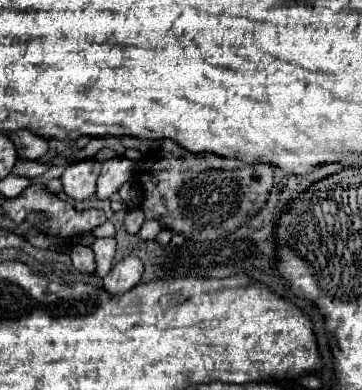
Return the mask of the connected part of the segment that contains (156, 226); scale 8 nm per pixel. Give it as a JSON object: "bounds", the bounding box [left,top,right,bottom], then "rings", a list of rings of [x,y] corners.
{"bounds":[138,218,162,238],"rings":[[[154,218],[154,220],[146,220],[144,226],[140,228],[138,236],[140,236],[140,238],[156,238],[160,230],[162,230],[162,222],[160,222],[158,218]]]}

